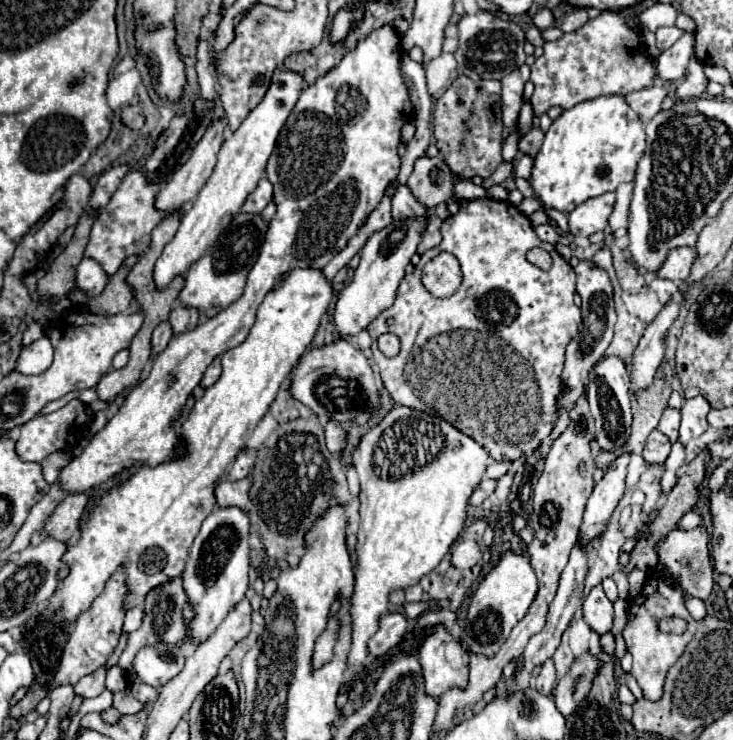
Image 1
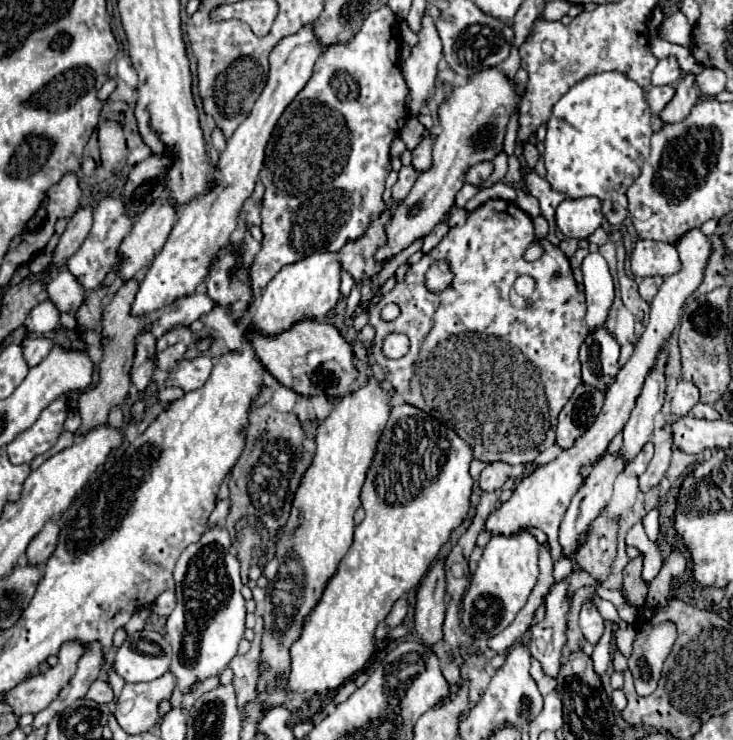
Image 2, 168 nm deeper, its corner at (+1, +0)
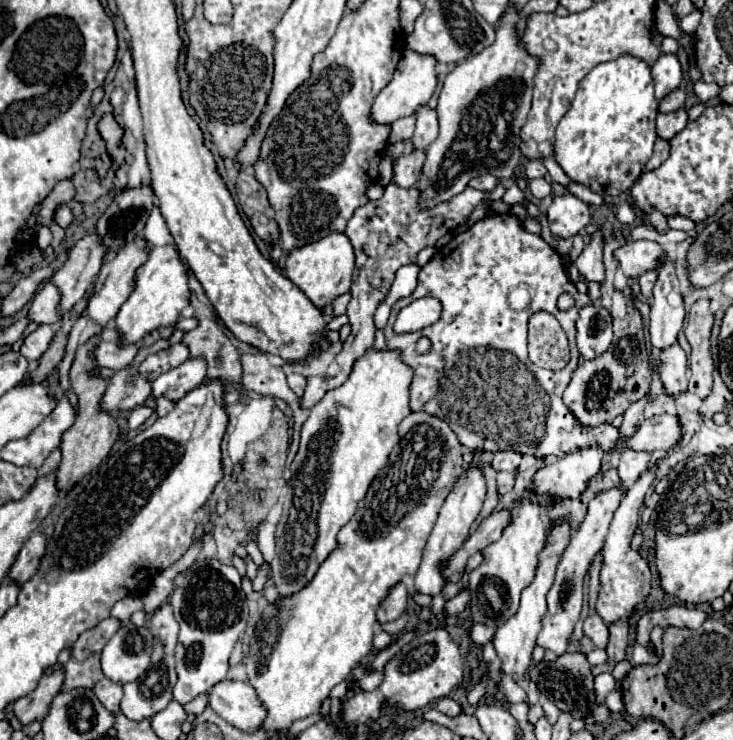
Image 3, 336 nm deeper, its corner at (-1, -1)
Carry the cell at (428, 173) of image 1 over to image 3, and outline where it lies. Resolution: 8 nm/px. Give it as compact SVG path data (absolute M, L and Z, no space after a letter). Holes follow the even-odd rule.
M422 106L416 110L416 130L412 136L412 144L416 150L426 150L428 144L432 144L438 136L438 120L436 112L428 106Z

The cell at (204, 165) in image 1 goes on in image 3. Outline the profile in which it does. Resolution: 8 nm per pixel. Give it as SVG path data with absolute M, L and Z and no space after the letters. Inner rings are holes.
M134 238L124 248L120 248L120 252L112 260L108 260L108 262L104 260L102 270L94 284L94 294L92 294L92 298L88 302L88 310L86 310L86 314L90 314L92 320L96 320L100 326L106 326L112 318L116 318L120 304L124 304L124 300L128 300L128 292L132 292L132 280L136 280L136 268L140 268L140 264L144 264L144 260L148 260L148 244L144 238Z

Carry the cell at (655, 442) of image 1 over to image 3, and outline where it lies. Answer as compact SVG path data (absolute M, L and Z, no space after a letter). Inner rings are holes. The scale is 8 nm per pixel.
M624 450L620 454L620 462L618 462L618 474L626 484L632 484L640 478L640 474L648 468L652 460L650 452L636 452L636 450Z

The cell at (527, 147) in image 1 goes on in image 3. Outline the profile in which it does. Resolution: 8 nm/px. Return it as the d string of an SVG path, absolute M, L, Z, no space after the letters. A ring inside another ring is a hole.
M528 160L526 166L524 166L524 174L528 180L532 178L542 178L546 174L546 168L542 164L542 160Z

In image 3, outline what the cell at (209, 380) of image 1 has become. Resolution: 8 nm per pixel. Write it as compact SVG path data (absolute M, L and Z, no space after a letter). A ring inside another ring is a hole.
M188 358L178 368L172 368L168 372L164 372L162 376L158 376L152 382L152 394L154 396L166 396L166 398L176 402L186 392L190 392L192 388L200 386L204 382L204 378L206 378L204 360Z

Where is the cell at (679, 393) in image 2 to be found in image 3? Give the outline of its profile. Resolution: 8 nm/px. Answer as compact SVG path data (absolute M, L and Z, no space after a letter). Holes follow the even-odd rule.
M674 344L660 352L660 380L670 396L682 396L688 390L688 362L684 350Z

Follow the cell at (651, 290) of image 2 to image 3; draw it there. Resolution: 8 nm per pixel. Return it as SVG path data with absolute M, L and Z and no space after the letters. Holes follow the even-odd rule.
M650 270L650 272L646 272L646 274L642 274L638 280L640 280L640 292L646 296L646 298L650 298L652 296L652 288L654 288L654 284L656 284L656 276L658 276L658 272L656 270Z

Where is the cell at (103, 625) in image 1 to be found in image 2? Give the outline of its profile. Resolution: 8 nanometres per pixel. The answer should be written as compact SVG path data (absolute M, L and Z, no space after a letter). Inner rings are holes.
M74 641L66 643L60 649L58 663L54 667L50 667L46 673L38 673L26 679L18 687L14 687L10 695L2 695L2 701L8 701L16 715L36 715L46 709L56 699L58 691L66 687L66 683L72 679L78 665L78 655L82 655L82 647L86 645Z

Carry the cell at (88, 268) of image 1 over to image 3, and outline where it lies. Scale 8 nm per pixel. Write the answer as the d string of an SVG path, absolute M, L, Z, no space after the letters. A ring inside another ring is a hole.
M46 282L32 298L28 318L36 324L58 324L62 320L58 308L60 308L60 290L56 288L56 284Z

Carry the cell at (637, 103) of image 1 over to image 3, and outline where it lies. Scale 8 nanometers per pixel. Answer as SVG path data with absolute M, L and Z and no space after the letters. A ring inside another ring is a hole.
M676 88L676 90L672 90L668 96L664 96L664 98L660 100L658 110L660 110L660 112L674 112L674 110L678 110L680 106L684 106L684 100L686 100L684 92L682 92L680 88Z

